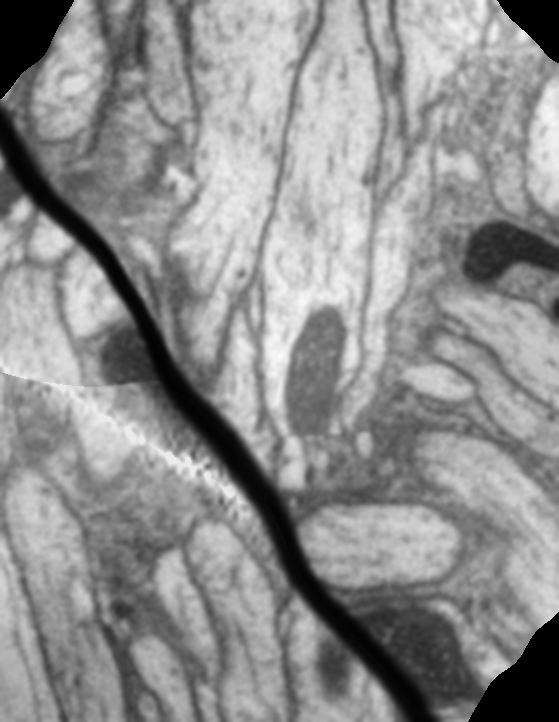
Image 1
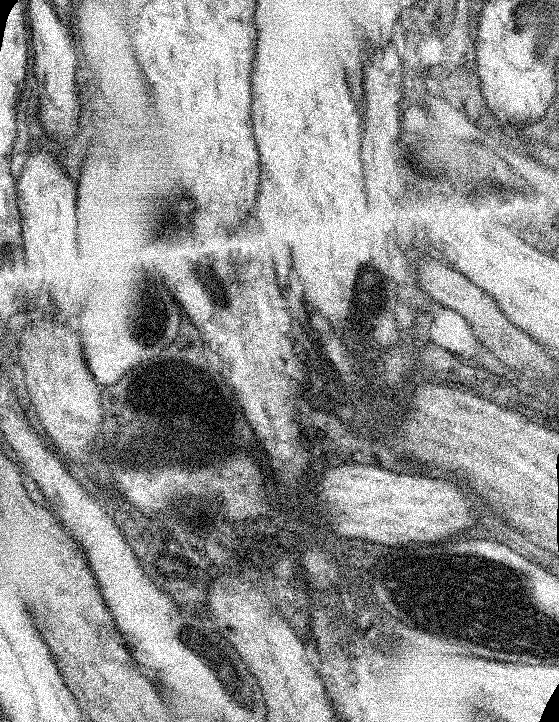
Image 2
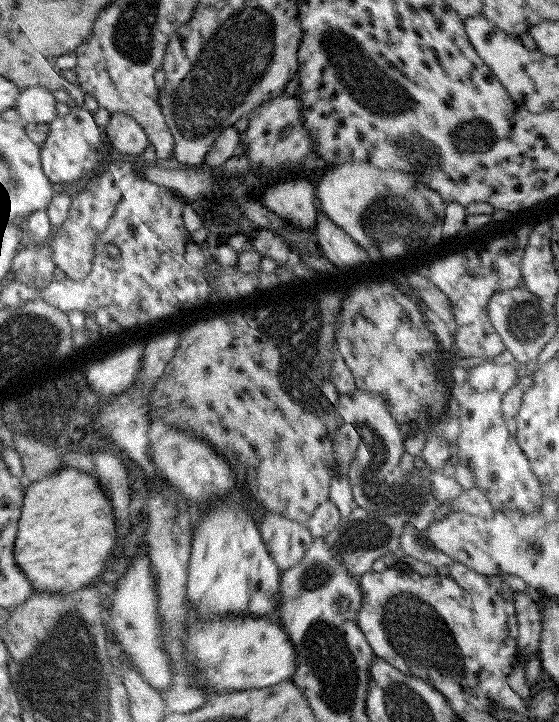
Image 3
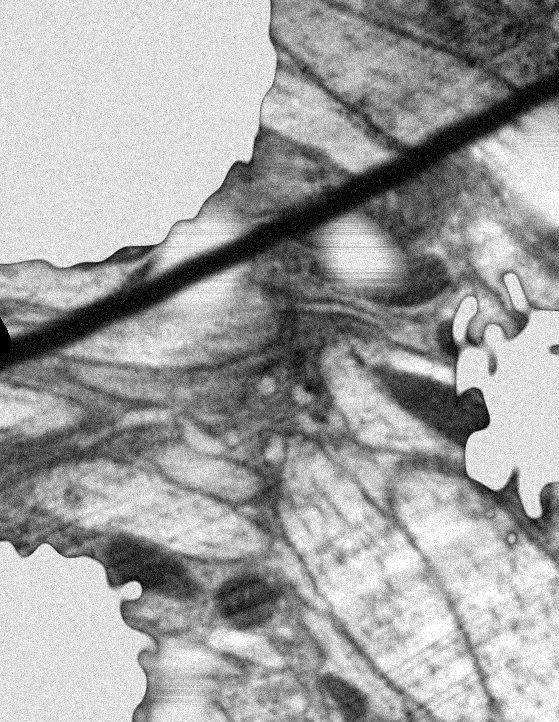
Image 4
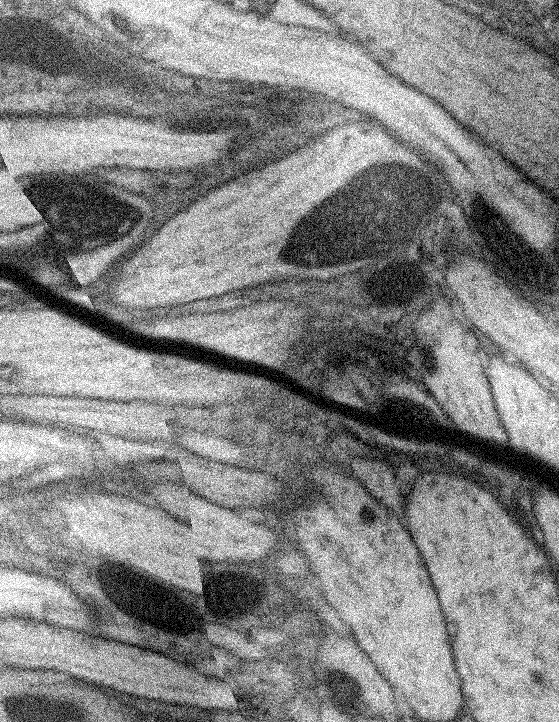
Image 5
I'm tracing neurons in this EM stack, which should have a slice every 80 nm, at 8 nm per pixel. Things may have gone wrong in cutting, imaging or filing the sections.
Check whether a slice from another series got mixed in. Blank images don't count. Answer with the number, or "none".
3

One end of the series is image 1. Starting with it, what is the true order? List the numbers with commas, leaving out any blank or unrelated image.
1, 2, 4, 5

